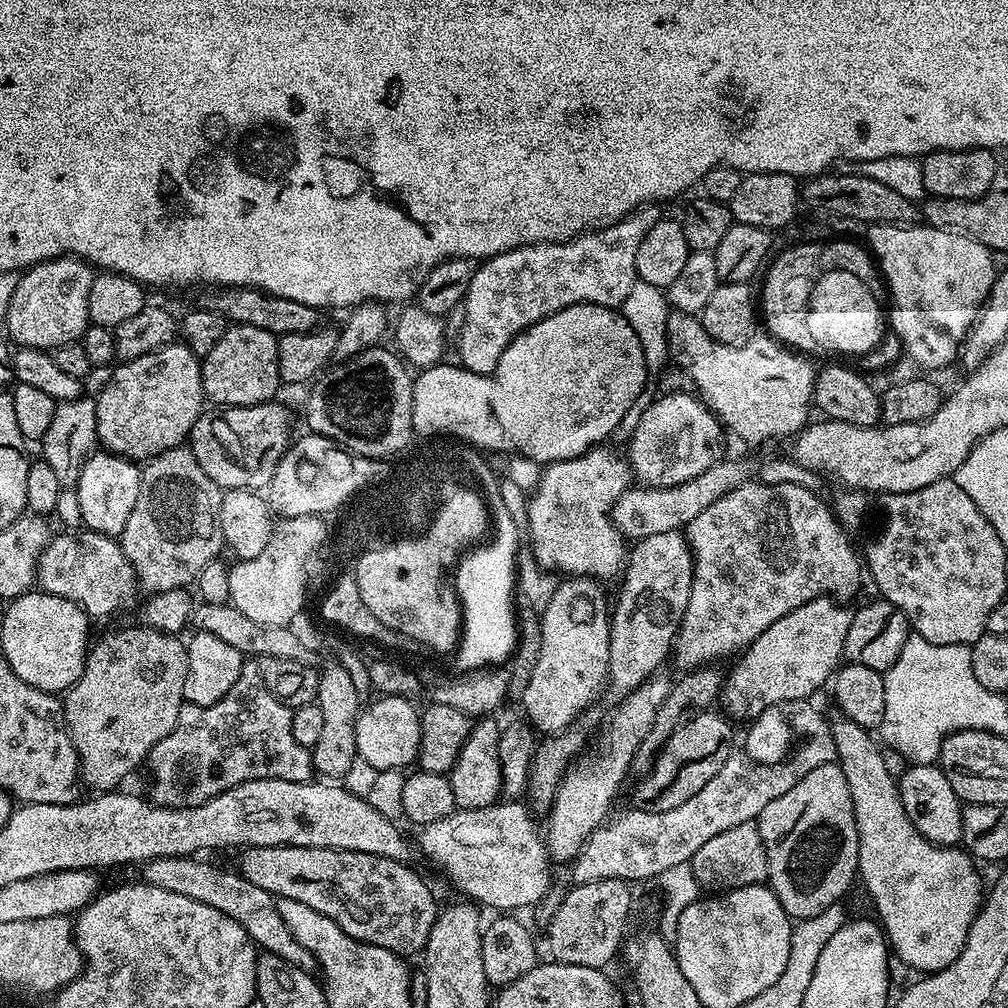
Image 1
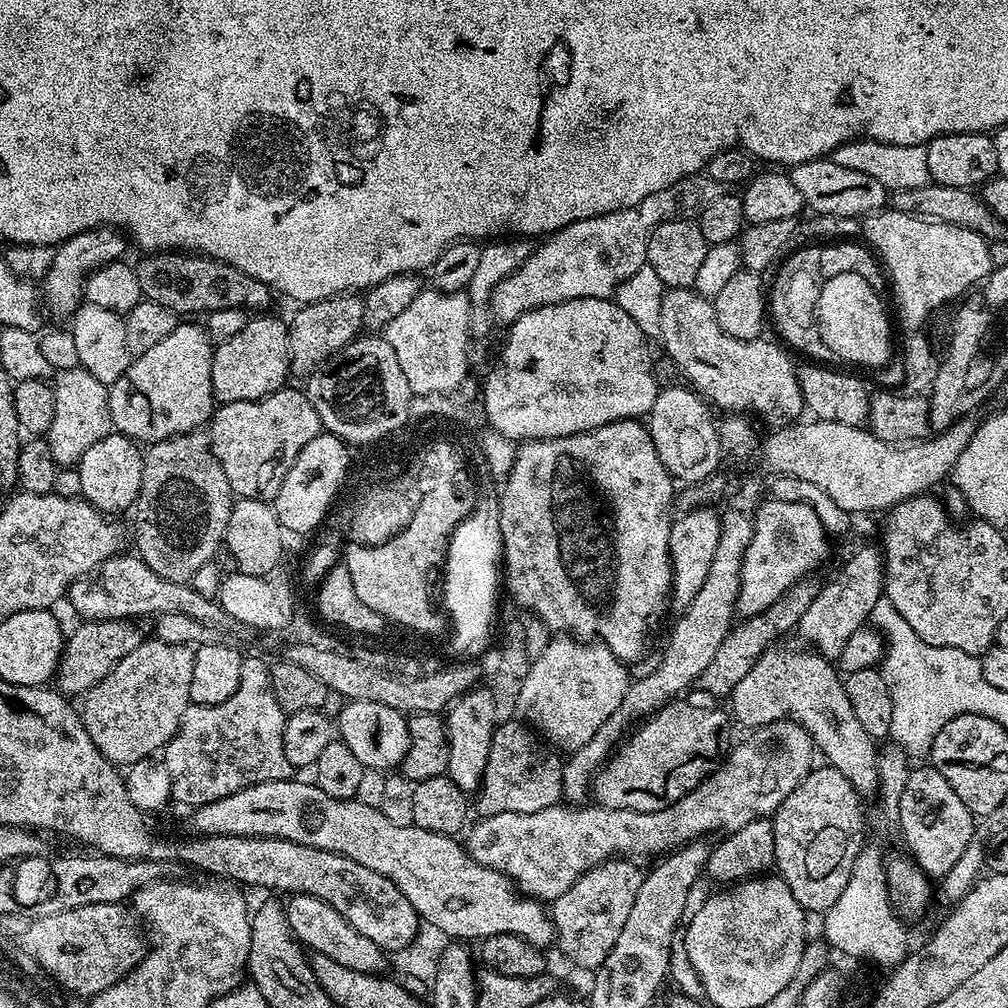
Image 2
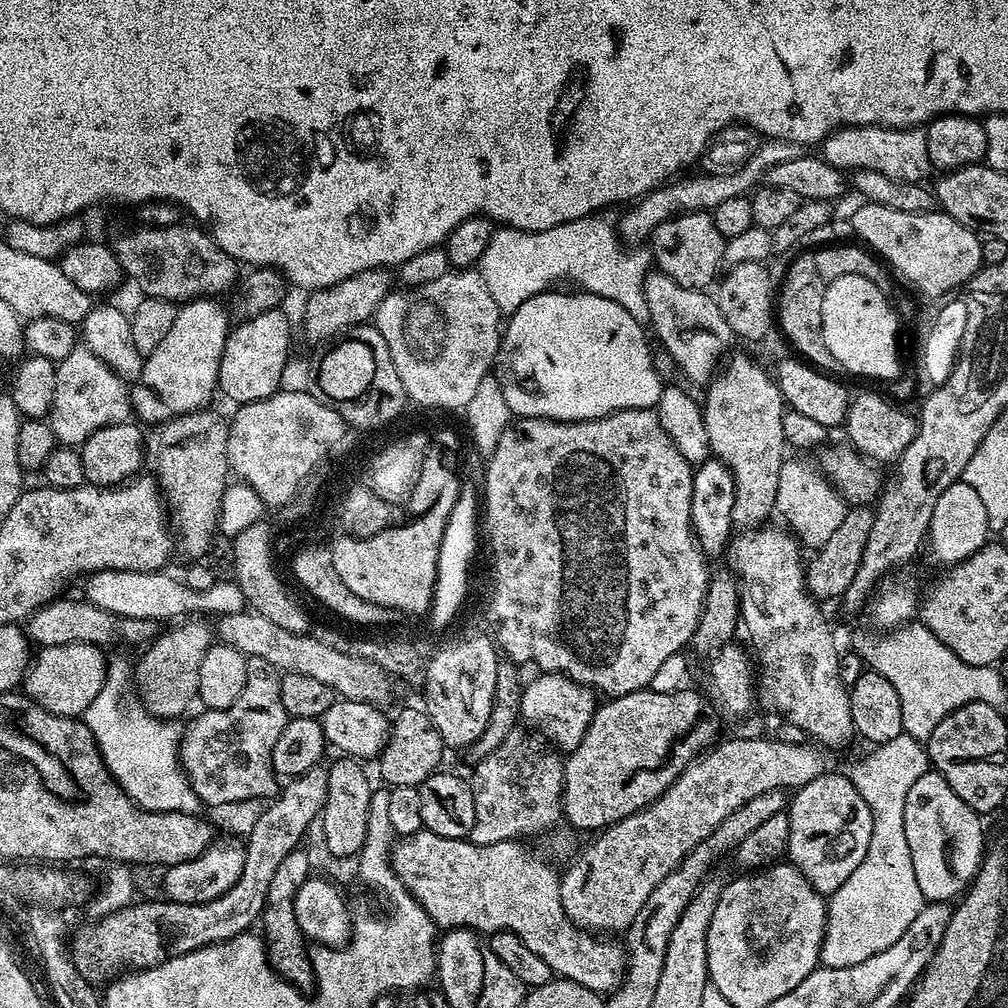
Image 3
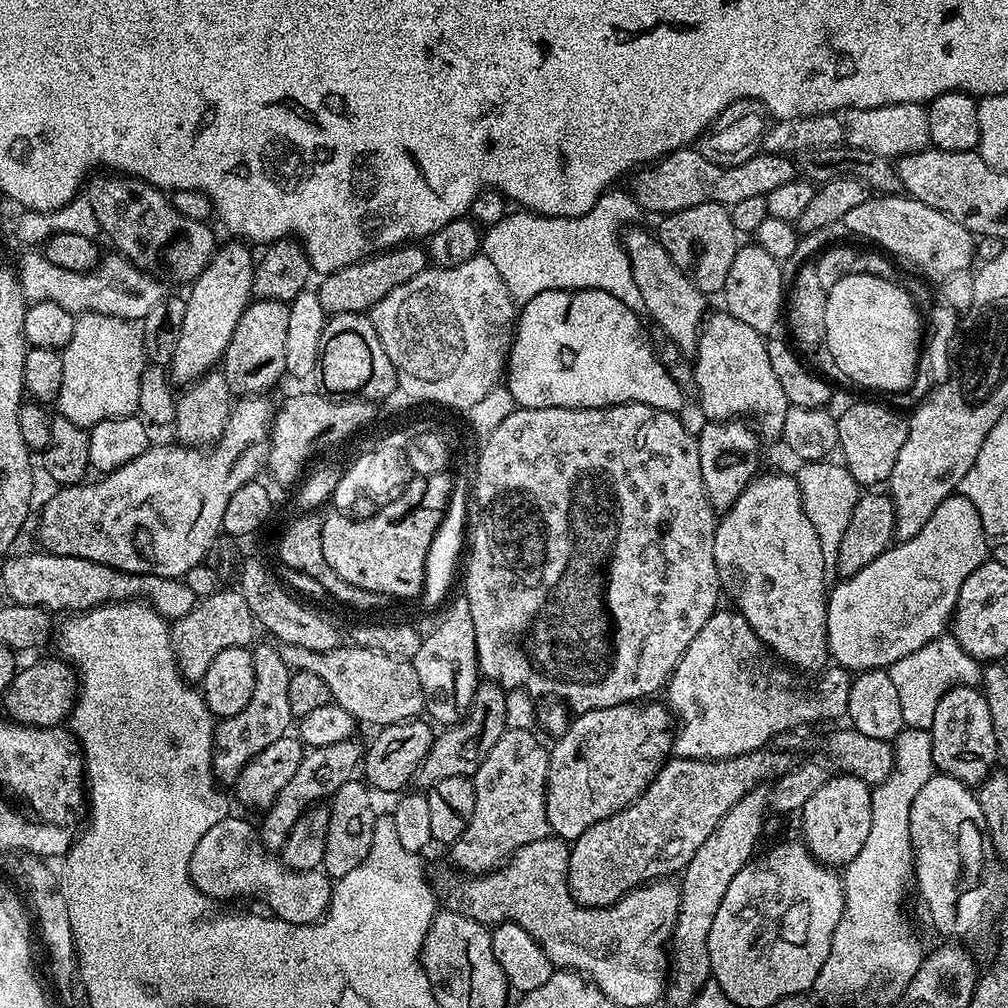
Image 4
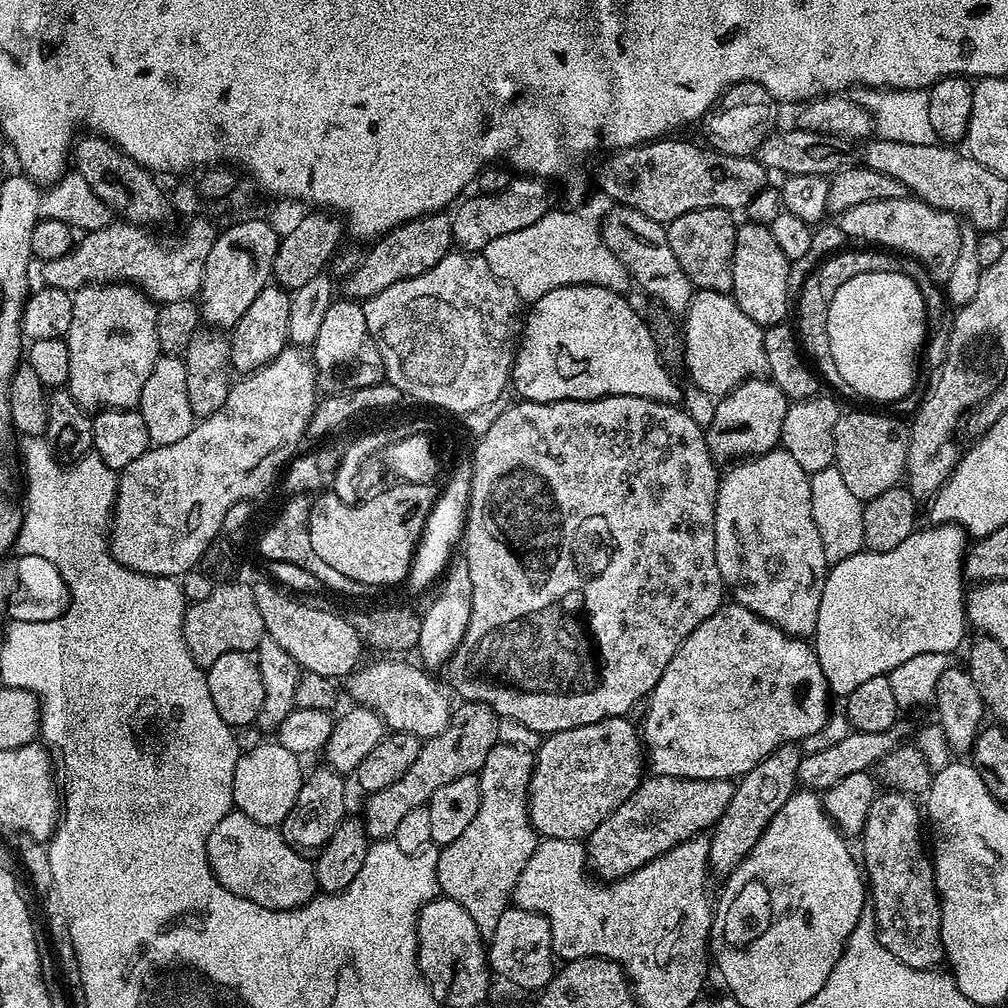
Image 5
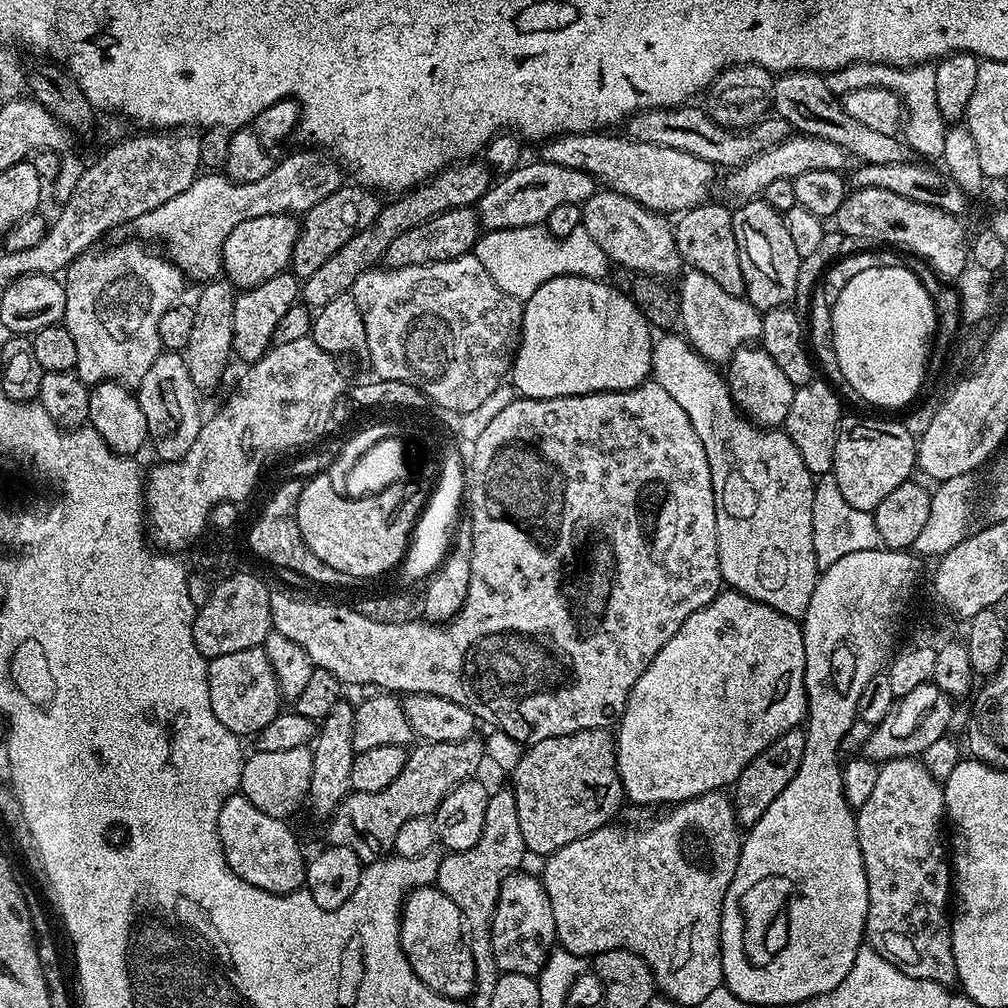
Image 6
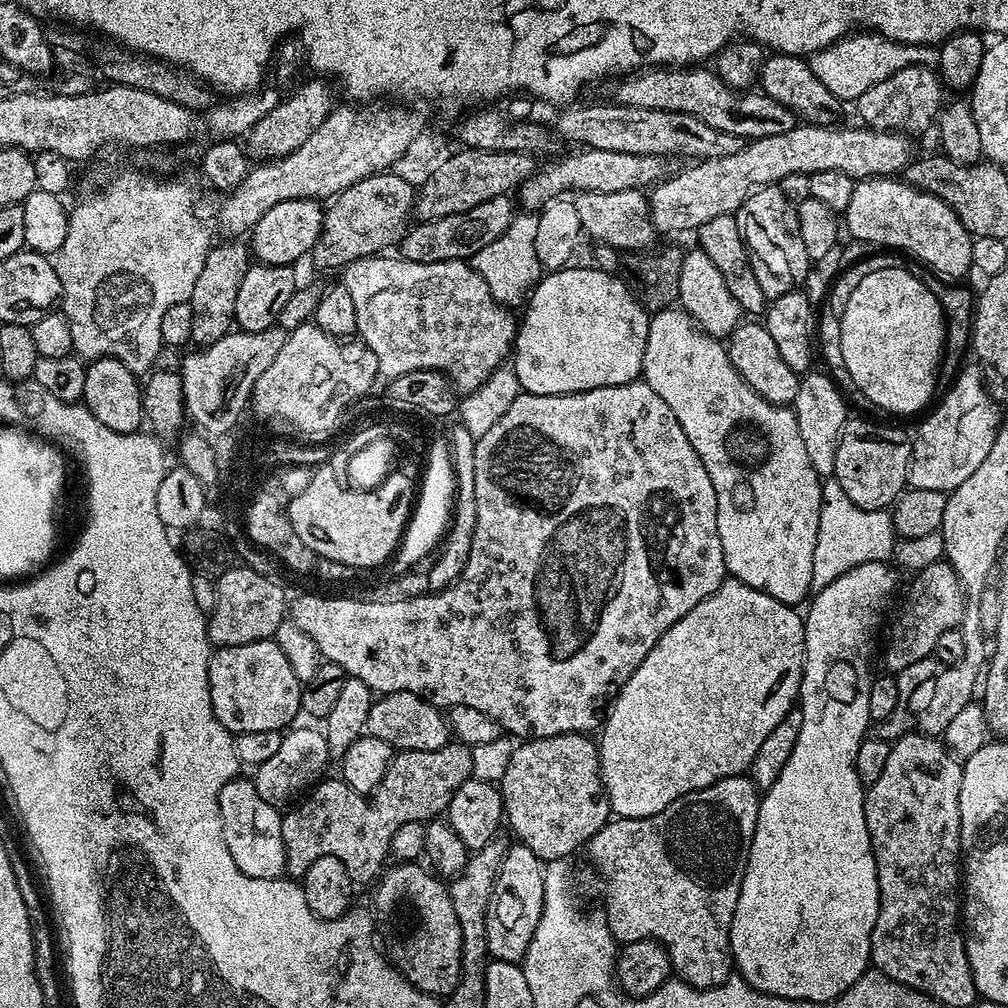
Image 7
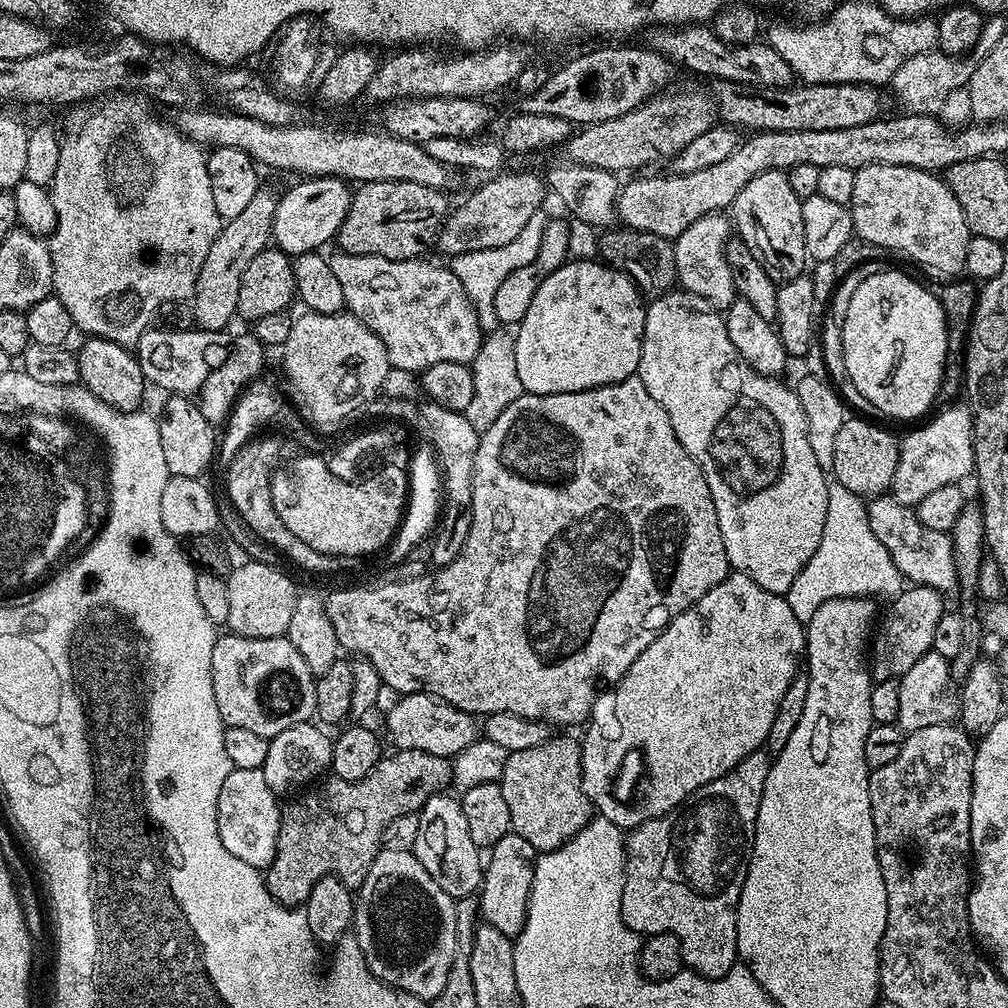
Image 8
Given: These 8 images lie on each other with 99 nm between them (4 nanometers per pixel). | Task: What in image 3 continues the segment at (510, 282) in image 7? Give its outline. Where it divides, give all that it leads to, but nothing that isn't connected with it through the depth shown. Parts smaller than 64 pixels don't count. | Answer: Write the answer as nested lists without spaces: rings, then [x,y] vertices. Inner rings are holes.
[[[604,214],[583,216],[574,222],[562,222],[562,226],[554,226],[550,230],[522,230],[511,226],[500,226],[493,231],[490,242],[482,254],[478,271],[480,277],[486,282],[490,296],[500,308],[501,313],[511,314],[522,306],[532,296],[539,292],[549,291],[555,280],[573,280],[573,285],[579,286],[583,291],[593,292],[602,298],[610,298],[610,302],[618,302],[622,310],[626,310],[634,319],[641,322],[650,321],[650,306],[646,304],[646,290],[644,279],[648,277],[653,267],[652,250],[648,246],[625,246],[618,235],[615,223],[604,217]]]

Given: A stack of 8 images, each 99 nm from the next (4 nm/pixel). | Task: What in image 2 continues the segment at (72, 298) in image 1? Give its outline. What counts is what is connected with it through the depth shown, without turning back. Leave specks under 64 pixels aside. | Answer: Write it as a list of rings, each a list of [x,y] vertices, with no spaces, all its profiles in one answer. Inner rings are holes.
[[[111,226],[91,228],[64,241],[53,251],[50,268],[42,278],[42,300],[47,311],[49,308],[56,316],[71,317],[84,300],[84,283],[88,275],[102,266],[121,259],[127,248],[130,248],[129,237],[123,231]]]

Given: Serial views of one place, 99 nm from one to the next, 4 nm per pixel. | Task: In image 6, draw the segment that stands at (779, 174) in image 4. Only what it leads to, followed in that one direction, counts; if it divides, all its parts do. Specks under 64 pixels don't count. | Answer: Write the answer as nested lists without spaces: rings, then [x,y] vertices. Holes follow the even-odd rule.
[[[603,131],[567,132],[561,136],[553,136],[551,140],[543,141],[539,145],[539,159],[545,164],[570,166],[574,170],[582,170],[596,179],[607,191],[617,192],[626,198],[634,198],[643,208],[661,214],[683,214],[691,208],[697,208],[705,203],[716,184],[718,169],[715,164],[706,162],[706,158],[696,158],[683,150],[670,149],[667,146],[651,145],[650,142],[633,140],[627,135],[604,136]]]

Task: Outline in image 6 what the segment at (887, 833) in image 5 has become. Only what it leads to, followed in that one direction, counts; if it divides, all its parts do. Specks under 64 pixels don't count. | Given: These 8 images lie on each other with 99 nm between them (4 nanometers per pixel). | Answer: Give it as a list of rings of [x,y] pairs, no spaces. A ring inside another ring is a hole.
[[[907,756],[897,760],[888,760],[880,765],[878,778],[874,785],[874,791],[866,802],[862,802],[860,808],[855,809],[856,833],[858,834],[858,846],[862,850],[862,862],[866,870],[866,886],[868,887],[868,913],[866,914],[866,926],[864,934],[867,947],[872,948],[882,958],[889,960],[902,974],[910,974],[910,978],[922,978],[930,982],[938,982],[949,986],[957,983],[956,967],[954,966],[954,950],[952,949],[952,926],[950,923],[950,889],[952,887],[952,873],[950,871],[950,856],[946,851],[946,844],[940,841],[940,823],[946,820],[944,811],[944,786],[930,774],[930,770],[924,764],[923,759]]]

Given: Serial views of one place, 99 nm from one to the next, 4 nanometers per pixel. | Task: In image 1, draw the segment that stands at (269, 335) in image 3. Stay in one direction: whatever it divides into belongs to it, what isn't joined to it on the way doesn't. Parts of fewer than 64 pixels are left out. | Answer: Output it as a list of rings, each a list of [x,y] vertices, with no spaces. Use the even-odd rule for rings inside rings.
[[[232,324],[222,334],[222,338],[218,338],[214,350],[210,350],[210,354],[202,358],[200,373],[205,401],[213,405],[233,408],[234,406],[254,406],[275,401],[276,391],[282,388],[282,381],[278,374],[278,338],[270,334],[270,330],[258,330],[258,326]]]

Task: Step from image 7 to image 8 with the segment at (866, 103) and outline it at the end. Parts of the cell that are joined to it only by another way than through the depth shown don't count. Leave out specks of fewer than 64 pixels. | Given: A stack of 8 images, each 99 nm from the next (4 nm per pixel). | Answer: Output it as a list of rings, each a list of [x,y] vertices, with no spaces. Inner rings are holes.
[[[992,14],[985,19],[984,29],[978,38],[978,42],[972,48],[970,54],[962,56],[951,56],[939,50],[914,54],[914,58],[906,58],[902,66],[894,74],[890,82],[890,89],[896,95],[896,100],[901,104],[905,113],[913,116],[935,116],[939,117],[945,99],[949,93],[967,85],[968,80],[974,74],[974,70],[980,65],[980,60],[998,46],[1002,34],[1006,31],[1005,17],[1000,14]]]

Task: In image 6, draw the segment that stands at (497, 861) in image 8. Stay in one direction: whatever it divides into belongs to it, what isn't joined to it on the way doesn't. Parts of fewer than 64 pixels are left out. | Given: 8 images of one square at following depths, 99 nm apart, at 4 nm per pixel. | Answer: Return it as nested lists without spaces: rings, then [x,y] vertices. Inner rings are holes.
[[[525,870],[511,872],[502,882],[502,890],[498,894],[498,906],[494,910],[492,929],[490,930],[490,946],[494,946],[494,962],[501,973],[522,974],[539,977],[540,971],[548,960],[549,954],[557,943],[554,926],[554,910],[550,906],[548,892],[544,889],[543,879],[539,875],[531,876]]]

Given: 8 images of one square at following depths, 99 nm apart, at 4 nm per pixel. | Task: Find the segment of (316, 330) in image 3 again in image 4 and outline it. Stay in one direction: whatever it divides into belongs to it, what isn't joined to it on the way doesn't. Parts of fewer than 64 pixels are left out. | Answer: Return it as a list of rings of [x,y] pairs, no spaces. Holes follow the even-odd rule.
[[[409,242],[327,273],[315,291],[325,313],[367,313],[378,302],[382,302],[382,298],[386,298],[390,290],[398,290],[398,286],[402,286],[402,282],[410,282],[410,278],[418,278],[418,274],[422,274],[429,264],[427,251],[419,243]]]

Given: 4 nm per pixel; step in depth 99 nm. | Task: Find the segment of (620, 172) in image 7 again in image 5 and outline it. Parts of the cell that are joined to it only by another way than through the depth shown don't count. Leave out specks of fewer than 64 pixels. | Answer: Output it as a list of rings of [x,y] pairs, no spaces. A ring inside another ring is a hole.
[[[520,174],[501,192],[472,194],[469,200],[461,199],[451,213],[453,245],[465,254],[480,254],[486,246],[490,246],[490,242],[494,242],[494,238],[532,226],[550,210],[547,187],[549,185],[539,176]]]

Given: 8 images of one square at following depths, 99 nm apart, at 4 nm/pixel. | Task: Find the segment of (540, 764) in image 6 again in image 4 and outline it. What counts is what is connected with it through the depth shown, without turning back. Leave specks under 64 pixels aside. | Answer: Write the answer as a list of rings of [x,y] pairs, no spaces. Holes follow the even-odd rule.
[[[656,702],[579,713],[553,743],[556,745],[551,745],[546,818],[553,837],[565,842],[577,840],[594,822],[602,822],[602,818],[633,804],[654,782],[672,752],[674,716],[663,703],[652,703]]]

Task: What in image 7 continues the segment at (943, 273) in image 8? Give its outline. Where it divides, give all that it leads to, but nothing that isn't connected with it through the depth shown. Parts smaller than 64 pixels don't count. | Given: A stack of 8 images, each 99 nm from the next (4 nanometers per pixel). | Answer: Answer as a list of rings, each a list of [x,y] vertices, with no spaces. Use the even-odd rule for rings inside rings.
[[[870,176],[867,180],[857,180],[854,186],[854,195],[850,198],[850,206],[842,214],[843,223],[853,241],[861,245],[881,244],[884,250],[895,250],[916,260],[921,260],[927,271],[932,272],[945,282],[960,282],[965,279],[970,270],[972,259],[970,258],[970,246],[974,237],[962,226],[962,222],[956,216],[956,212],[946,202],[942,202],[934,194],[912,188],[904,183],[903,179],[891,176]]]

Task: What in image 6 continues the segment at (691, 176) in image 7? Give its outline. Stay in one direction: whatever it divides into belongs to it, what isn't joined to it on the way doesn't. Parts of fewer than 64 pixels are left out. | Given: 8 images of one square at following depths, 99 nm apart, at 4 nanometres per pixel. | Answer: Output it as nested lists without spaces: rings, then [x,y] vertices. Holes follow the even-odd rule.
[[[794,134],[786,142],[778,142],[778,146],[770,146],[770,150],[764,150],[758,154],[758,158],[750,158],[743,168],[734,168],[727,173],[726,184],[728,192],[732,196],[737,196],[737,201],[743,202],[759,197],[770,186],[770,182],[775,182],[777,178],[793,180],[798,178],[798,174],[806,174],[806,170],[834,170],[840,172],[843,164],[849,162],[850,156],[844,152],[838,142],[830,142],[826,138],[817,136],[806,136]]]

